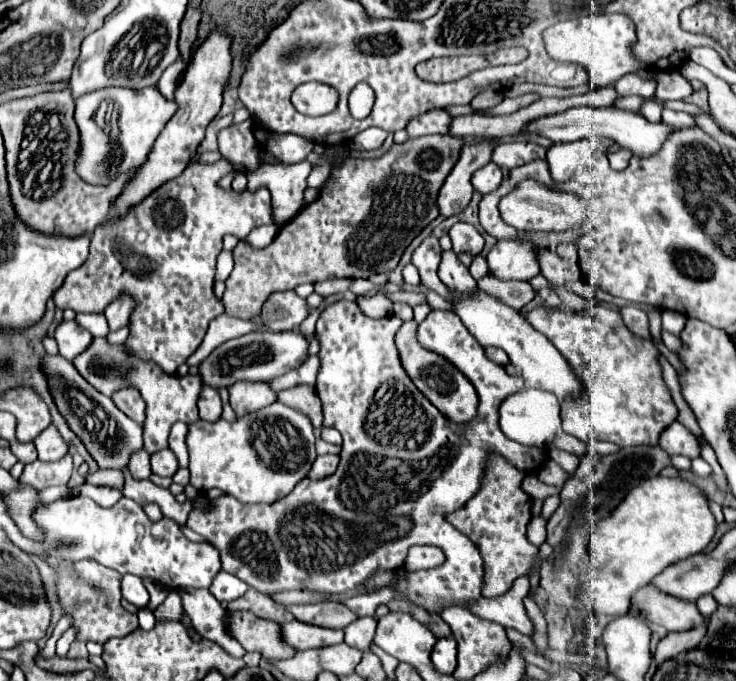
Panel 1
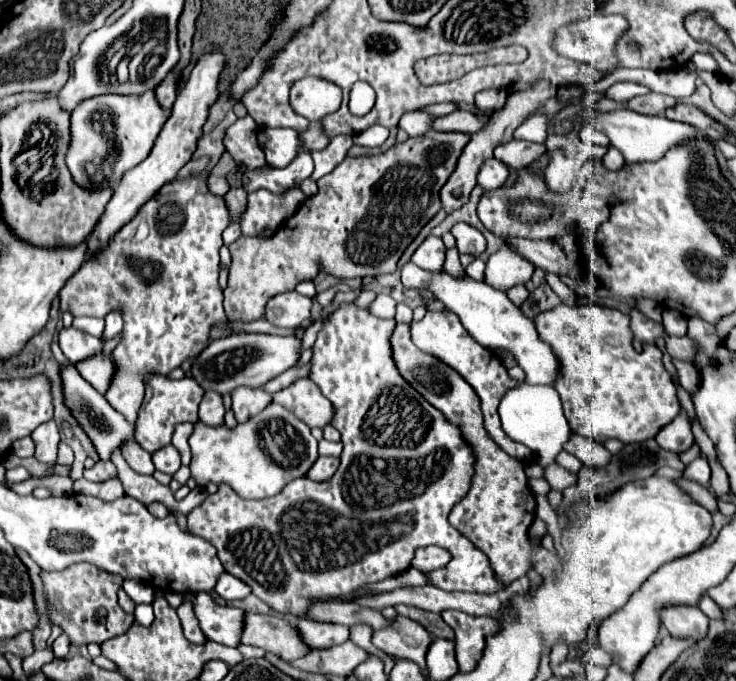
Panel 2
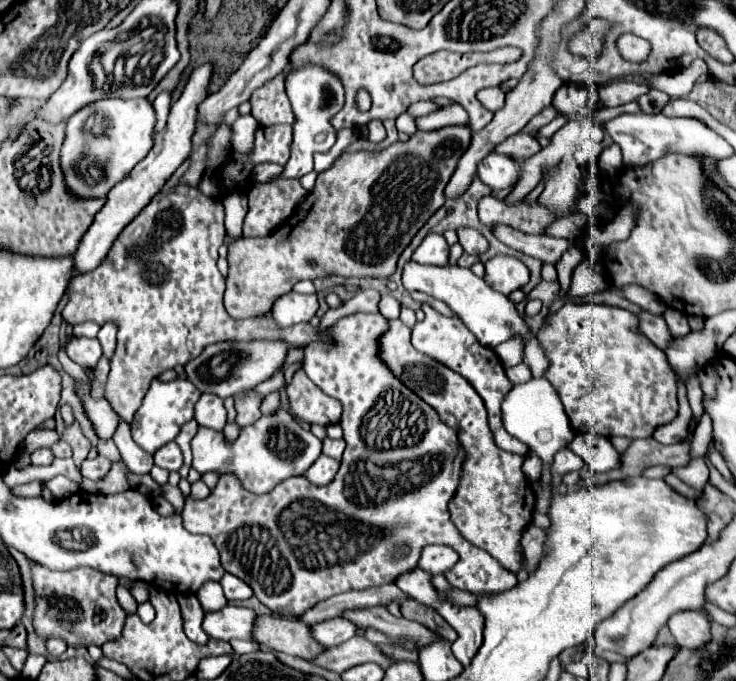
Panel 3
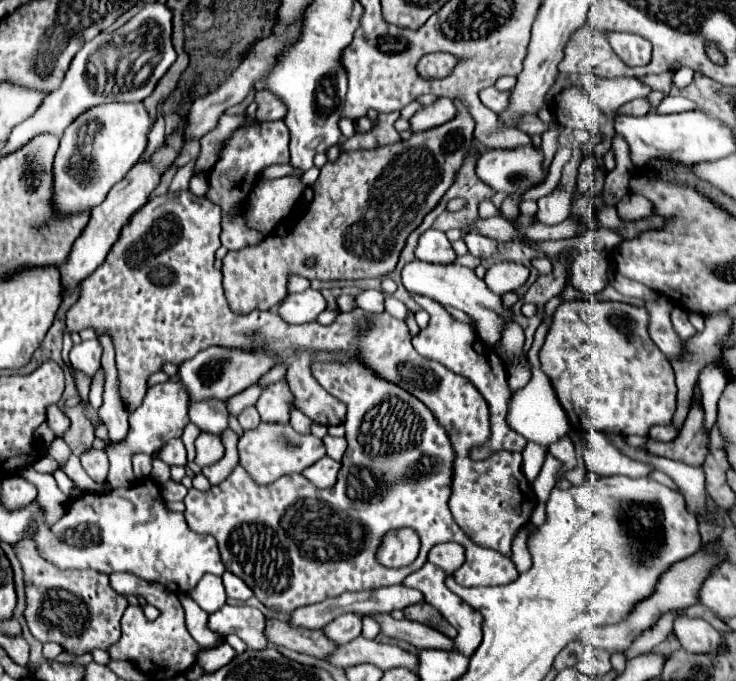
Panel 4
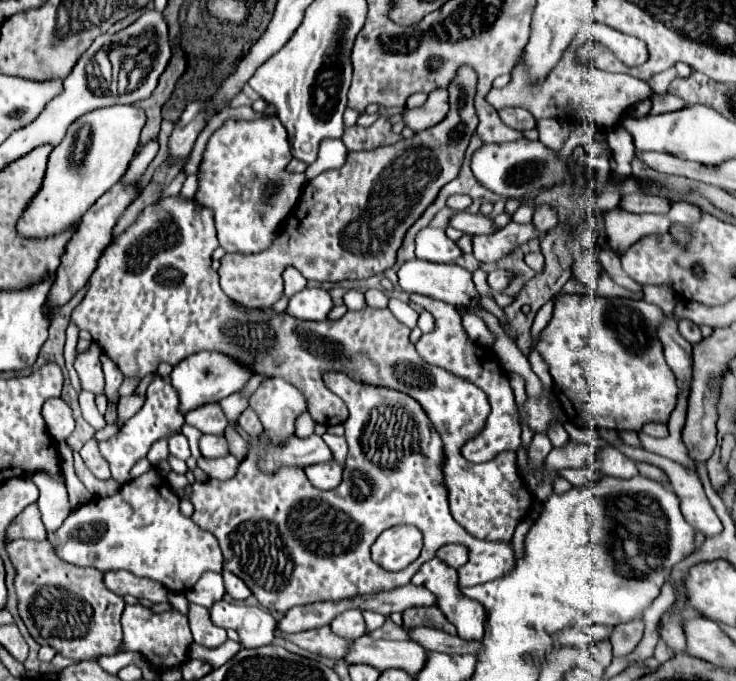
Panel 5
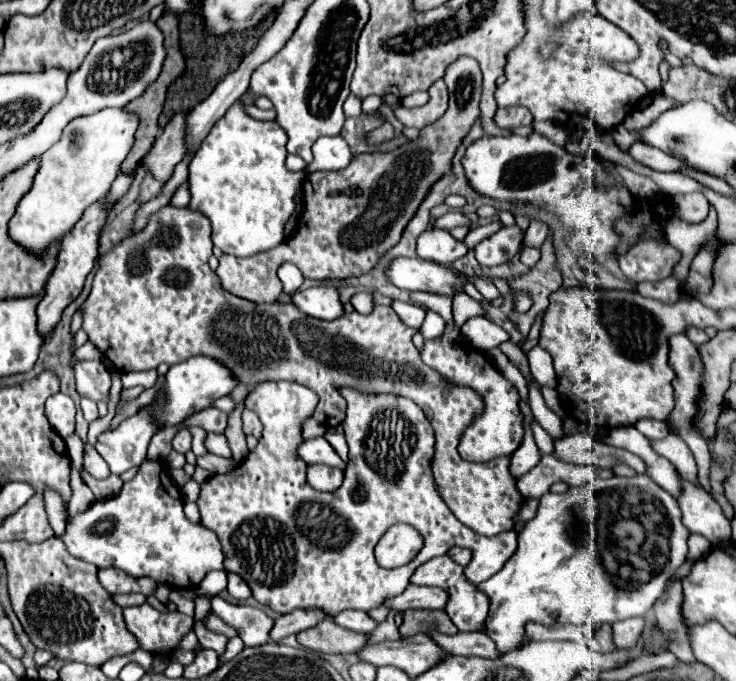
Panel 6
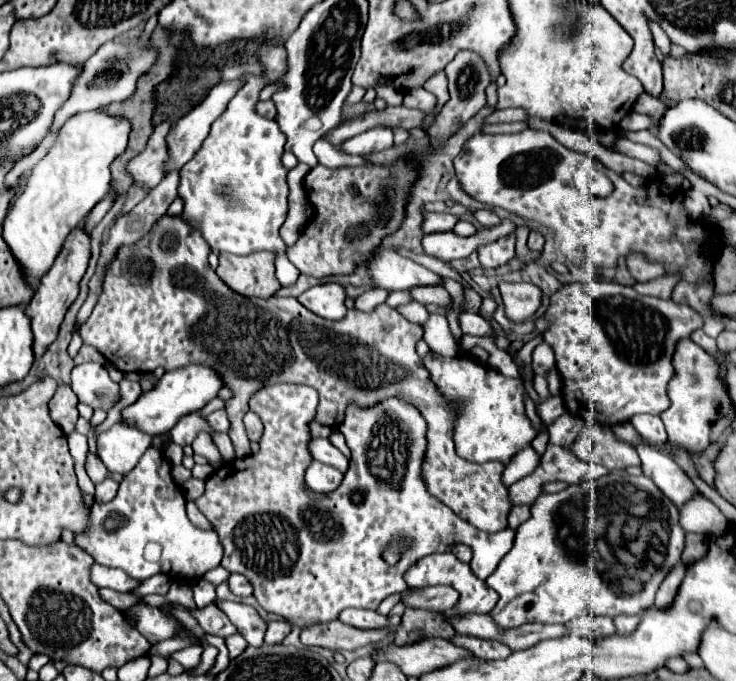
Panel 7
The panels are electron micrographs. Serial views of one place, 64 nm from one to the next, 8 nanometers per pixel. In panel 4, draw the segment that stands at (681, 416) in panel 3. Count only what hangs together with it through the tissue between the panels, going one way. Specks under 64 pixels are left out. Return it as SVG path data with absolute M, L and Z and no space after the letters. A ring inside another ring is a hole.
M654 426L654 428L650 428L648 436L658 440L658 442L670 442L678 436L678 432L672 426Z

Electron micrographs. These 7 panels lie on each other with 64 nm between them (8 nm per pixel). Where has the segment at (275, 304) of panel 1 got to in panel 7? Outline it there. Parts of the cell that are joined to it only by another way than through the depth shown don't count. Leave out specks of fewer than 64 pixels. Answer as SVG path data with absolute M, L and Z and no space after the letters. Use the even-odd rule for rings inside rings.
M328 282L320 286L312 286L304 294L298 296L300 304L312 310L314 314L326 318L326 320L340 320L346 316L346 290L338 282Z

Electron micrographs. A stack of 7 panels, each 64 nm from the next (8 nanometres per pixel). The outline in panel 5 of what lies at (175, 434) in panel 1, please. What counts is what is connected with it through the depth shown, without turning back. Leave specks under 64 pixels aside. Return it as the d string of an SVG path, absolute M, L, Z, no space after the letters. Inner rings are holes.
M184 426L184 434L188 436L191 456L195 459L198 459L201 456L198 443L200 436L202 436L202 432L198 432L198 430L196 430L196 428L192 428L192 426Z

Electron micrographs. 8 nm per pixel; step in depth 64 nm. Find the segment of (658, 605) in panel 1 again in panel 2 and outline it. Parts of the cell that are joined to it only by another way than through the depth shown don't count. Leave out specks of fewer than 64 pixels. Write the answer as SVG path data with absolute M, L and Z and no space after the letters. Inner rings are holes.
M672 606L662 610L662 624L670 630L674 638L700 642L708 632L708 618L700 608L692 606Z

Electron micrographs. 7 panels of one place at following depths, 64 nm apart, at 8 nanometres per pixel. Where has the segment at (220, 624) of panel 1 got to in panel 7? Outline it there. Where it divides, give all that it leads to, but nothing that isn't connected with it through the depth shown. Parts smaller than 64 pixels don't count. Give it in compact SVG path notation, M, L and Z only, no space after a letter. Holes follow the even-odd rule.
M222 600L218 606L222 612L226 612L230 622L238 628L238 632L246 638L250 646L262 646L266 622L258 616L258 612L252 606L242 602L228 602L228 600Z

